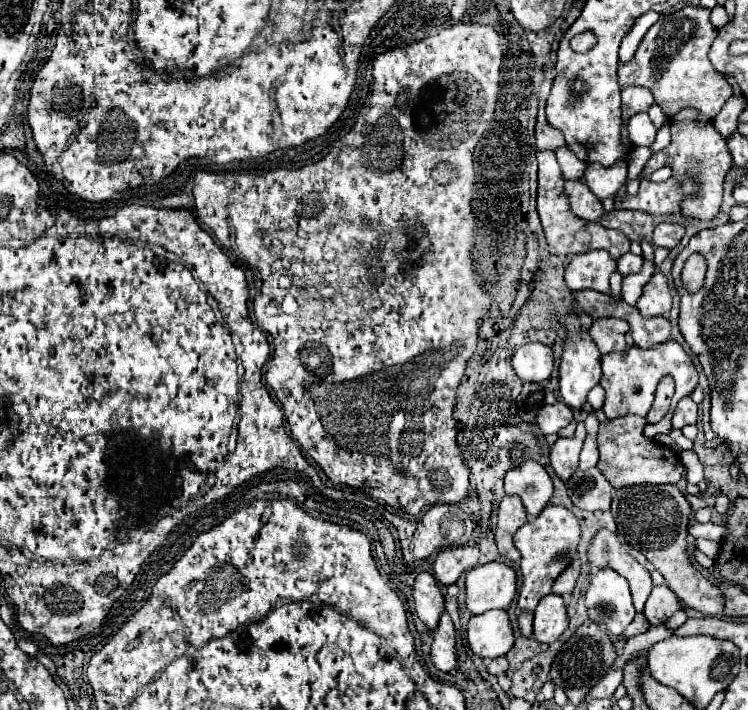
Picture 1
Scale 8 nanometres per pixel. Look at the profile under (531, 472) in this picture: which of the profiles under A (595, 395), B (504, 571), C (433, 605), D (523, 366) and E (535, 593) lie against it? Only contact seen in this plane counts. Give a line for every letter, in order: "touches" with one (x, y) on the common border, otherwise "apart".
A: apart
B: apart
C: apart
D: apart
E: touches (540, 512)

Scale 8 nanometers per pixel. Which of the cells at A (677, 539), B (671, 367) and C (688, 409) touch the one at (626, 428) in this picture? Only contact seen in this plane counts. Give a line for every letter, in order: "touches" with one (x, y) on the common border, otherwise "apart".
A: touches (645, 483)
B: touches (628, 414)
C: apart

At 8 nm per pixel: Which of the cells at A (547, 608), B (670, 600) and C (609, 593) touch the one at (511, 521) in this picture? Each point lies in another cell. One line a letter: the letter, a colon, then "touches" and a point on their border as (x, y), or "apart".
A: apart
B: apart
C: apart

